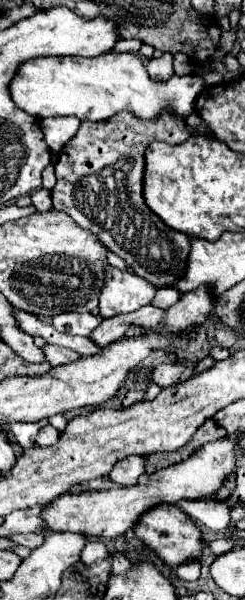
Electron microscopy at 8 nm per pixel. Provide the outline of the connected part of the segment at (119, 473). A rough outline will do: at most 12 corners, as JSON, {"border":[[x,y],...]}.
{"border":[[135,455],[115,465],[109,479],[131,487],[145,473],[145,457]]}

